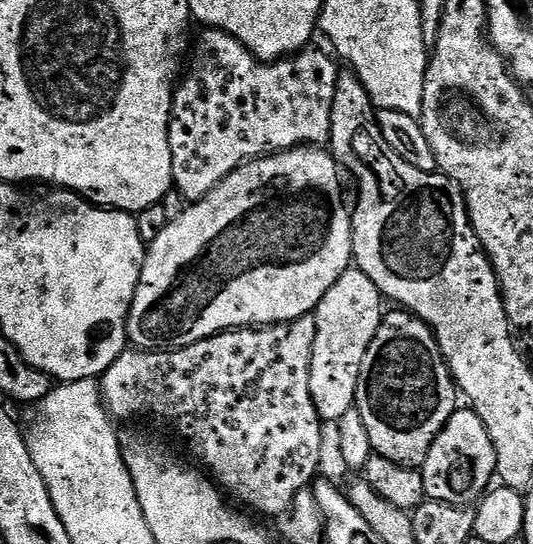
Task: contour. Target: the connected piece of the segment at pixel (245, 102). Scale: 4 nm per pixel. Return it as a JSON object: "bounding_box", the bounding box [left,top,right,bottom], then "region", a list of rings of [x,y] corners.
{"bounding_box":[170,30,340,202],"region":[[[202,30],[198,41],[195,44],[193,41],[188,67],[174,89],[174,109],[170,111],[174,188],[186,202],[204,198],[247,160],[287,152],[289,148],[322,146],[329,141],[332,102],[336,98],[340,68],[329,51],[321,52],[314,47],[307,46],[295,55],[267,62],[257,60],[240,41],[227,32]]]}

